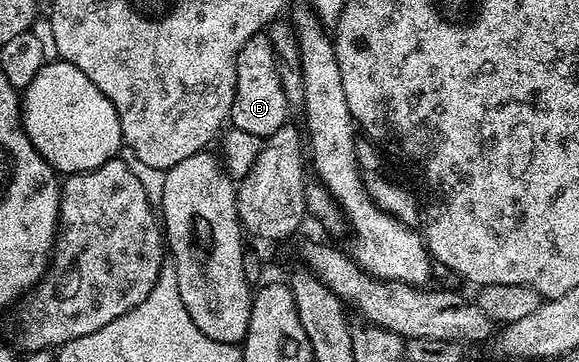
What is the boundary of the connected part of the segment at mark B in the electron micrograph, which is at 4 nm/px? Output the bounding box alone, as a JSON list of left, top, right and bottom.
[230,35,288,138]

